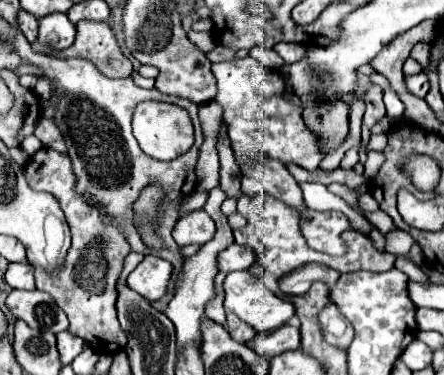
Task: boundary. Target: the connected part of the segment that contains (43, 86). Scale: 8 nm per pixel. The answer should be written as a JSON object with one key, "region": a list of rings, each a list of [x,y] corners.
{"region":[[[42,77],[42,79],[36,83],[34,93],[36,93],[40,99],[50,99],[50,97],[52,97],[52,93],[54,93],[52,81],[50,81],[50,79],[46,79],[46,77]]]}

